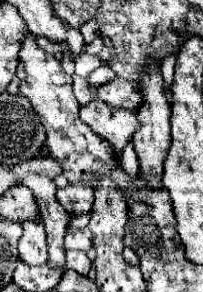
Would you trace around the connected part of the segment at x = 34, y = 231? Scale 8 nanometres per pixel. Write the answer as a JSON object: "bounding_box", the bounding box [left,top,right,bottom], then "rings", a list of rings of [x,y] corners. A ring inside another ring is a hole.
{"bounding_box":[18,222,48,264],"rings":[[[24,222],[24,234],[20,238],[18,258],[26,264],[46,264],[48,260],[48,246],[46,246],[46,232],[40,224]]]}

